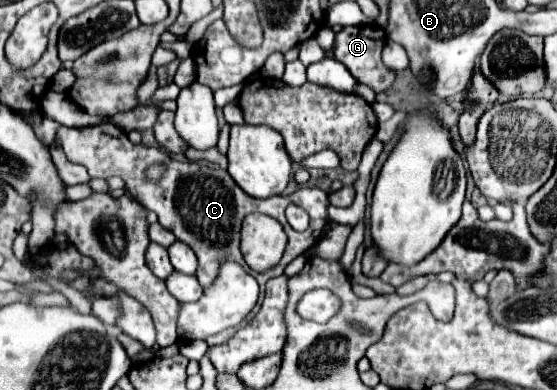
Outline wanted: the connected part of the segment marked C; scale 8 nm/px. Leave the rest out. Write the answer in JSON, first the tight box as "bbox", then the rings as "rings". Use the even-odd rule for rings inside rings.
{"bbox":[56,122,328,286],"rings":[[[102,122],[100,126],[88,126],[88,128],[66,128],[60,126],[56,134],[62,142],[62,148],[70,162],[82,164],[88,168],[90,178],[112,178],[119,176],[126,182],[126,190],[148,210],[156,212],[158,222],[174,232],[174,236],[182,242],[186,242],[198,256],[198,270],[196,278],[202,286],[212,284],[216,276],[216,268],[224,260],[236,260],[242,264],[248,272],[252,272],[242,254],[240,254],[240,226],[242,218],[250,212],[270,214],[278,222],[282,222],[284,232],[290,240],[290,258],[282,262],[290,264],[296,256],[312,248],[320,236],[324,226],[328,224],[328,194],[320,188],[300,188],[290,196],[270,196],[264,200],[248,196],[244,190],[238,188],[238,184],[230,178],[230,174],[222,168],[208,168],[200,166],[196,162],[178,162],[168,156],[168,152],[162,152],[160,148],[148,148],[144,144],[132,144],[122,128],[116,128],[112,122]],[[152,164],[162,164],[164,176],[154,182],[146,178],[146,168]],[[174,198],[174,202],[172,202]],[[302,200],[302,208],[310,216],[310,226],[304,232],[296,232],[288,226],[284,220],[284,208],[294,202]]]}

